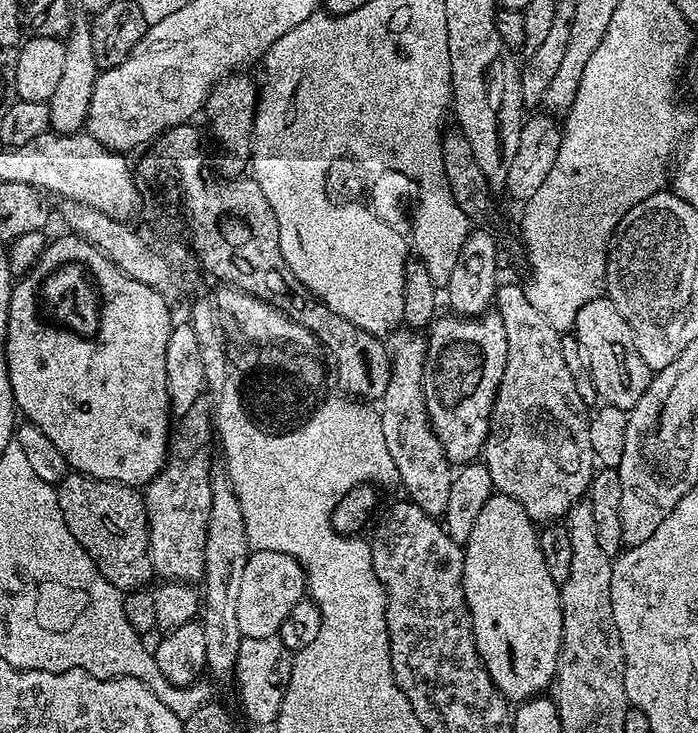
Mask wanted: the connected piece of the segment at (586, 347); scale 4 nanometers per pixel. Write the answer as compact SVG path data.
M607 298L591 300L578 312L574 335L592 375L597 397L604 404L621 408L623 412L630 411L638 398L646 394L654 373L650 366L646 366L646 362L642 362L634 334L626 318L618 314L618 306L614 306L614 302Z

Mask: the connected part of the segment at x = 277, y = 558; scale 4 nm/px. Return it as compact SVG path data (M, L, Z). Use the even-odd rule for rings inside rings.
M253 551L243 571L238 601L238 629L243 637L266 638L279 633L282 622L290 610L306 596L304 568L284 552Z

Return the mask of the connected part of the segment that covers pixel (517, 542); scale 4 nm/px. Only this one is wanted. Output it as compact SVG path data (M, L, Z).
M494 494L482 506L482 511L478 514L478 519L474 522L474 530L470 533L464 549L464 597L470 610L472 619L472 633L476 639L476 649L480 655L480 661L484 664L484 669L490 674L497 690L504 695L504 699L509 702L523 702L530 700L534 696L539 696L545 691L544 687L551 685L556 678L556 663L560 657L560 639L562 638L562 606L560 605L560 585L550 578L550 570L546 570L546 558L542 558L540 549L540 538L537 525L528 517L526 510L514 502L514 498Z

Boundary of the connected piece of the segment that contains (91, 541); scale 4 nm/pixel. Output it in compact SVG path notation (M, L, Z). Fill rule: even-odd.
M69 471L55 485L58 506L70 534L90 554L94 566L114 587L127 594L148 586L154 580L150 562L150 538L148 537L148 511L143 495L133 485L99 480Z

